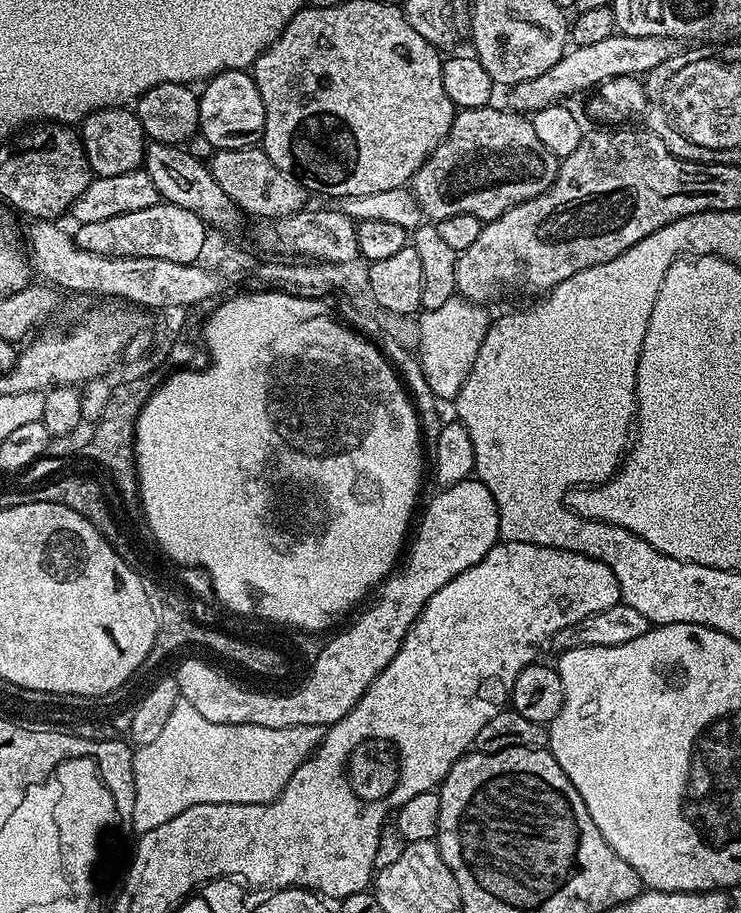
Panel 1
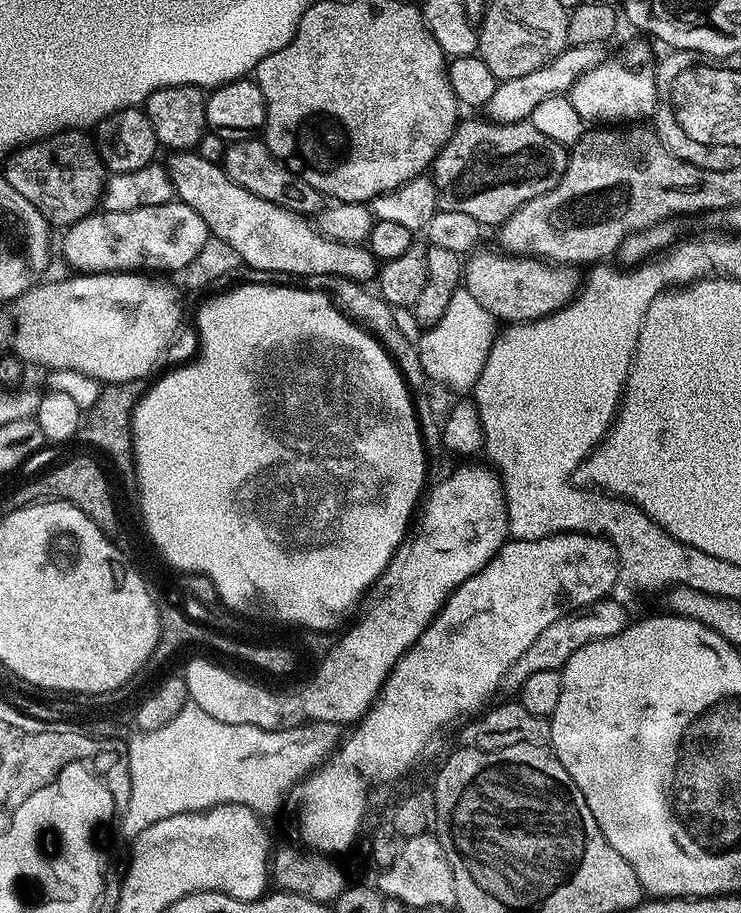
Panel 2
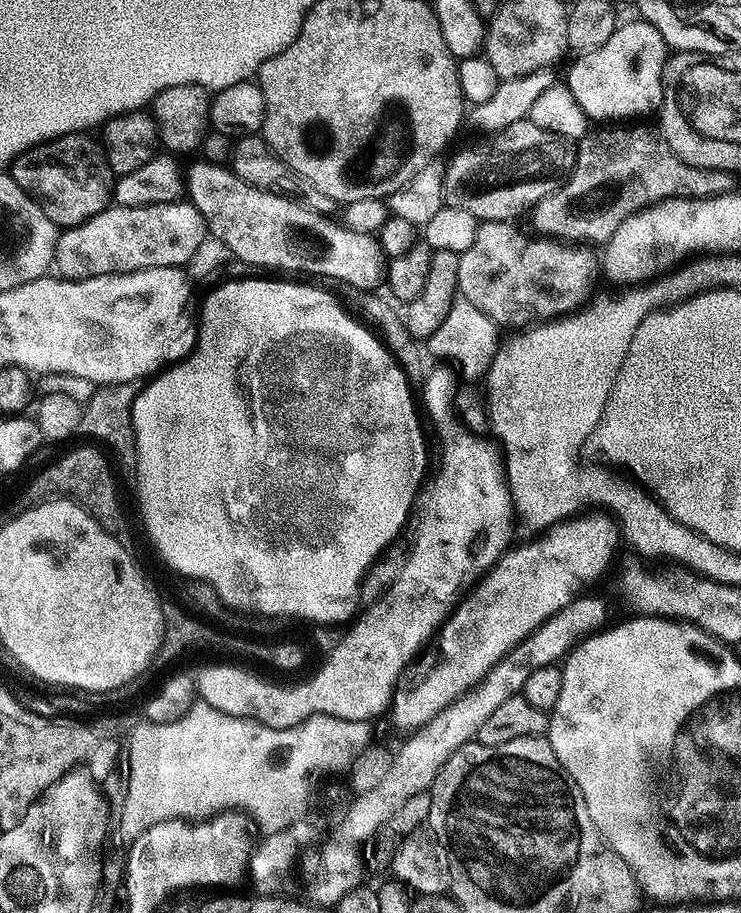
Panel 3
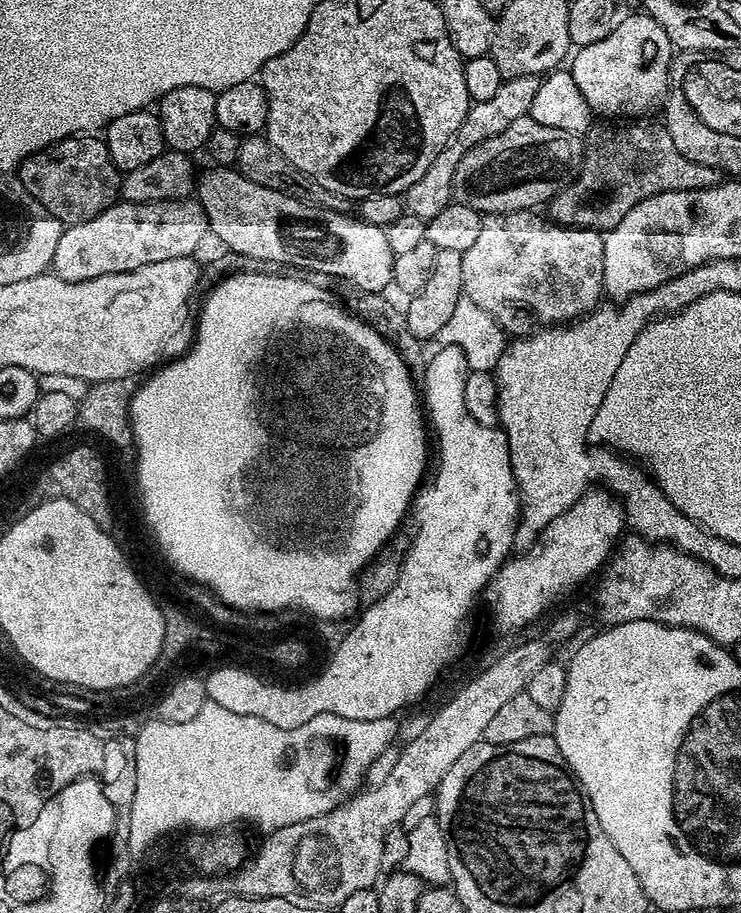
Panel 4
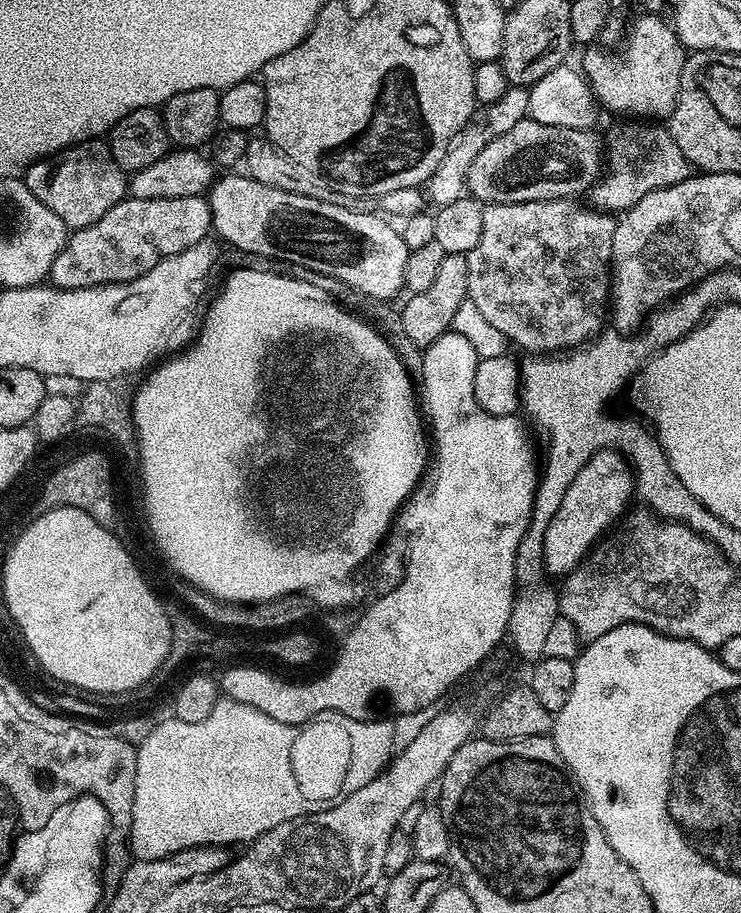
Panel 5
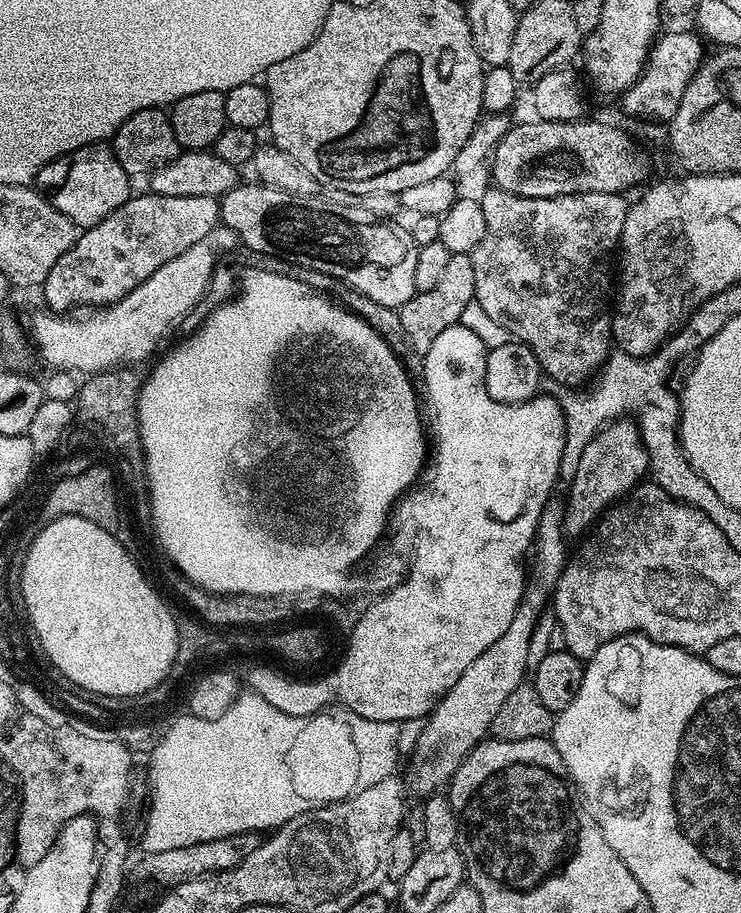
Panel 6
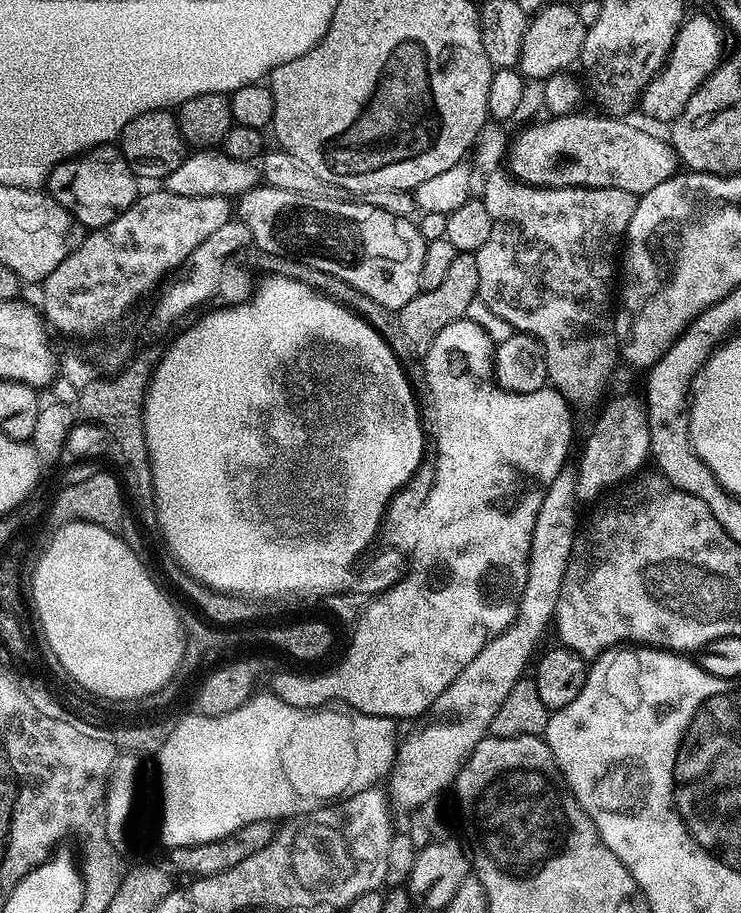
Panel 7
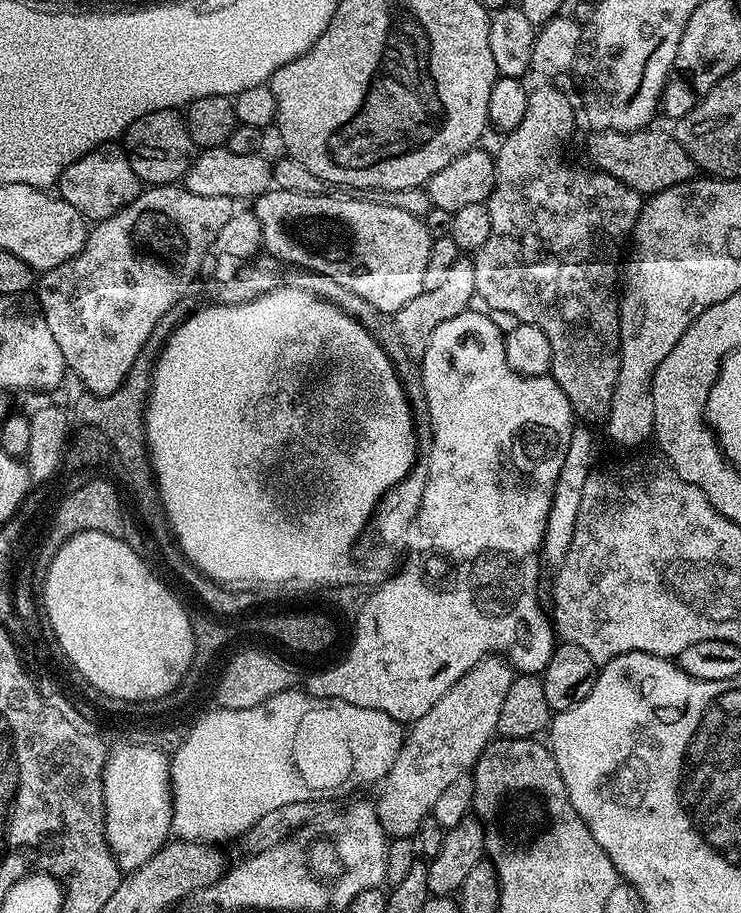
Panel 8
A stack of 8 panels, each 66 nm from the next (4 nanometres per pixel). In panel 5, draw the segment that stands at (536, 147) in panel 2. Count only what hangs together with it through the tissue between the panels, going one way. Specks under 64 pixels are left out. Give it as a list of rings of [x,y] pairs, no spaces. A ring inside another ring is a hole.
[[[525,118],[515,124],[506,134],[494,138],[478,158],[474,158],[474,166],[470,166],[467,191],[481,204],[517,204],[518,202],[534,202],[535,200],[562,200],[575,197],[575,192],[587,193],[592,185],[600,179],[606,164],[606,148],[596,137],[595,131],[566,130],[562,126],[542,126],[542,122],[534,122]]]

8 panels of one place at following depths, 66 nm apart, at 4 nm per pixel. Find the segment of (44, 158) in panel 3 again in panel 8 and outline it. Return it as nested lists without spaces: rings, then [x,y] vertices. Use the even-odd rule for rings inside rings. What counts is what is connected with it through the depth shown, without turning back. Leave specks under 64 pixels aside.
[[[116,142],[104,144],[92,152],[87,152],[85,156],[78,158],[70,166],[66,166],[66,170],[58,181],[60,199],[70,202],[70,206],[74,206],[74,210],[78,210],[78,214],[82,214],[89,222],[99,222],[118,214],[118,210],[130,206],[130,202],[138,199],[141,191],[142,181],[134,174],[134,166],[130,166],[128,153]]]

